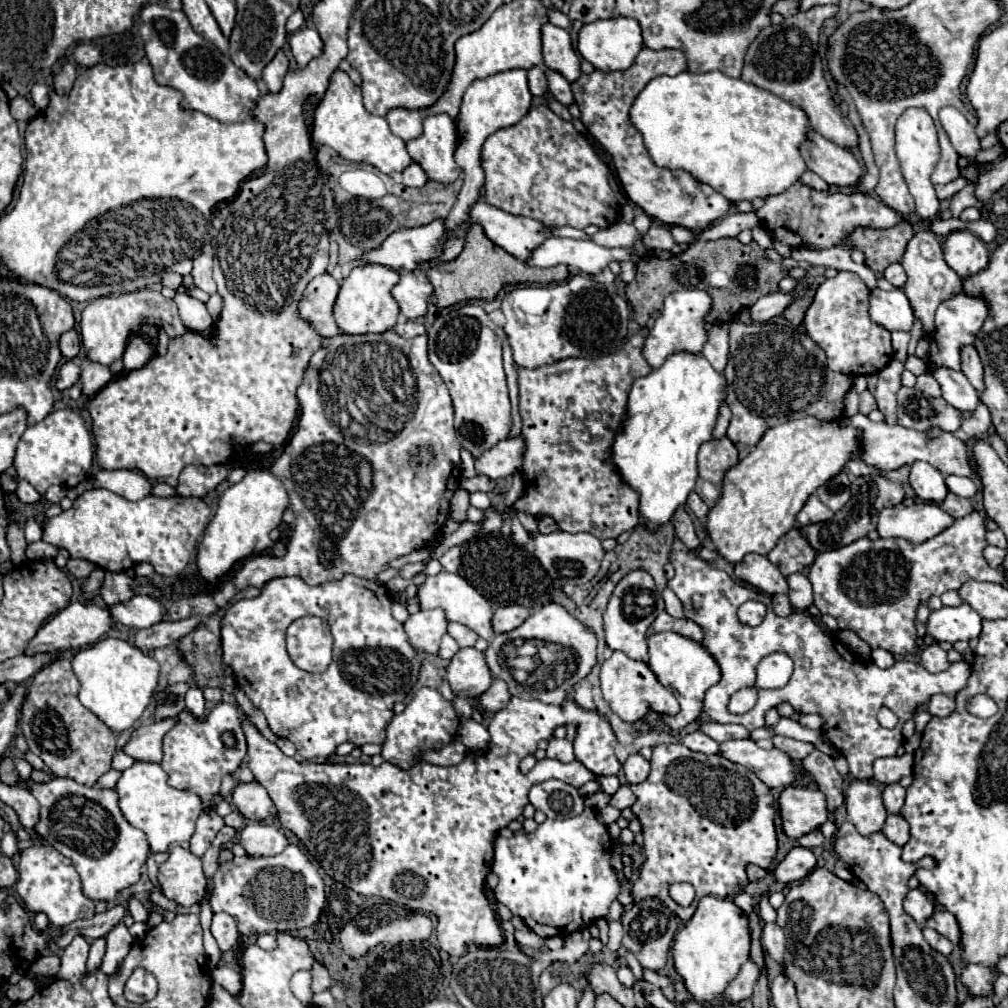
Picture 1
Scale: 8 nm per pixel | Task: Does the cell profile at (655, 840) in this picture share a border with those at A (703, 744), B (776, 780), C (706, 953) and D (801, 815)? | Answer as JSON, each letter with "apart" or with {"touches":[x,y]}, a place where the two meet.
{"A":{"touches":[696,751]},"B":{"touches":[747,769]},"C":{"touches":[701,899]},"D":{"touches":[777,807]}}

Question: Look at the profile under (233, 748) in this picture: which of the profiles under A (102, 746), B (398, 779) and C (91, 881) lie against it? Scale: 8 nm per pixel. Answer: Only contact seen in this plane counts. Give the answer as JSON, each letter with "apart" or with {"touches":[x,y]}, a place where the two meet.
{"A":"apart","B":{"touches":[245,738]},"C":"apart"}

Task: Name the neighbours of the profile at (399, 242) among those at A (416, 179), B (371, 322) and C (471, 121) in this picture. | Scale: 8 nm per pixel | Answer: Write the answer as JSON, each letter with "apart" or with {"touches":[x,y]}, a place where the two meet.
{"A":"apart","B":{"touches":[381,264]},"C":{"touches":[441,247]}}

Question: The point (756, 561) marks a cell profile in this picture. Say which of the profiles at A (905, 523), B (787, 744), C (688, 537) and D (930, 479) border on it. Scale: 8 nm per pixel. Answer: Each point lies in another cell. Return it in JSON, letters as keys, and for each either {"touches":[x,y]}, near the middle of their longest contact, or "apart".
{"A":"apart","B":"apart","C":"apart","D":"apart"}

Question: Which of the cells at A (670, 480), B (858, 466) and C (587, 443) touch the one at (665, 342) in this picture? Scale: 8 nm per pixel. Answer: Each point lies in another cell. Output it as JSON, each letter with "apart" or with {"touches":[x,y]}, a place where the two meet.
{"A":{"touches":[673,352]},"B":"apart","C":{"touches":[643,353]}}

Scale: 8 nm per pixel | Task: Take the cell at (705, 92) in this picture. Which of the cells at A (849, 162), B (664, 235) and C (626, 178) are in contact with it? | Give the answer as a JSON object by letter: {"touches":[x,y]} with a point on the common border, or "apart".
{"A":{"touches":[801,151]},"B":"apart","C":{"touches":[649,153]}}

